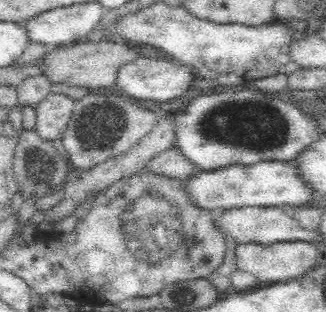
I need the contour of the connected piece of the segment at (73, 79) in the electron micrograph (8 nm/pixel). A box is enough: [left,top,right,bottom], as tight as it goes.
[35,41,141,90]

